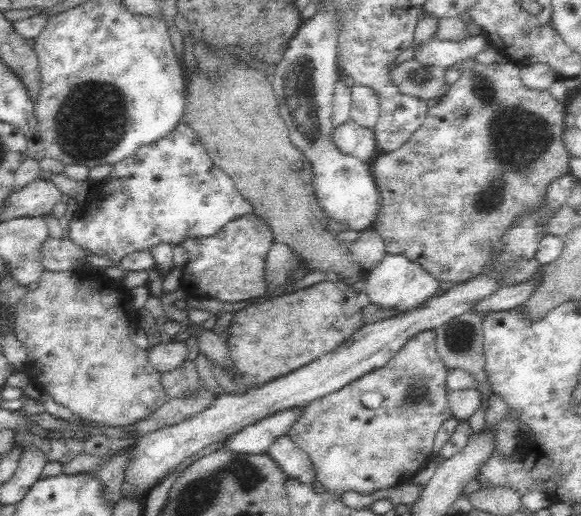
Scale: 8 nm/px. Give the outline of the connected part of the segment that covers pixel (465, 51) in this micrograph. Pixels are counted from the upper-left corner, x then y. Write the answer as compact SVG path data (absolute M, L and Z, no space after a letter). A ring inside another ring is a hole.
M471 36L463 41L441 41L433 39L427 45L421 45L415 53L415 58L422 64L442 67L443 69L451 69L457 63L467 61L469 57L473 57L479 53L485 43L488 42L487 37Z

